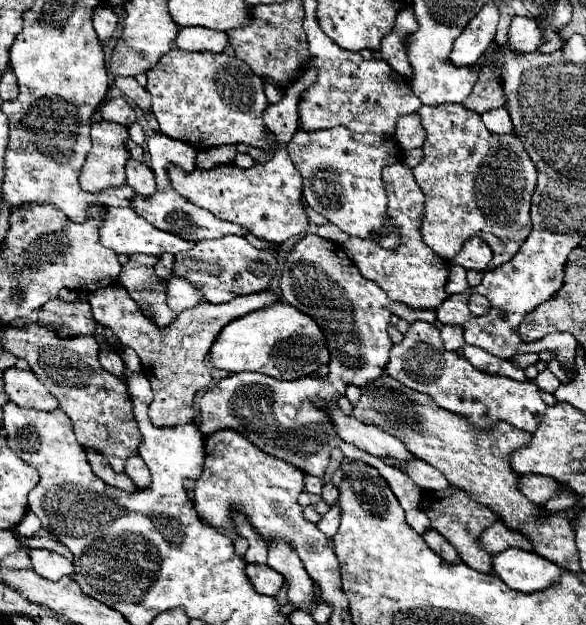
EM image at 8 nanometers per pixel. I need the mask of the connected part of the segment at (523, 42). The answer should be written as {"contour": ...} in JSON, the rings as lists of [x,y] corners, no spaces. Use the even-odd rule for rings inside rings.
{"contour":[[[514,17],[508,31],[508,47],[520,53],[536,51],[542,41],[542,31],[538,29],[534,19]]]}

